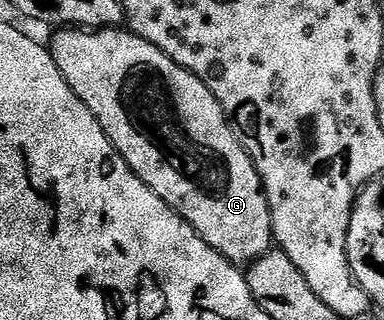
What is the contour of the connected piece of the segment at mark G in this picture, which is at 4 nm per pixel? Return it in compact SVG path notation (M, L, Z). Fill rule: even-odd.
M61 28L56 31L51 45L51 53L55 64L63 72L67 84L83 100L83 104L95 116L97 123L103 128L103 132L111 140L111 144L121 153L122 160L133 169L134 174L145 183L149 189L155 191L168 206L172 206L202 238L212 250L218 250L228 262L234 264L252 264L264 254L270 253L274 245L273 221L269 211L269 201L265 199L265 192L261 188L261 177L257 174L255 164L251 156L246 152L244 144L238 138L236 130L233 129L225 109L215 100L215 96L191 71L185 70L177 62L173 62L155 44L143 40L137 34L126 32L121 28L110 28L108 30L82 30L80 28Z

